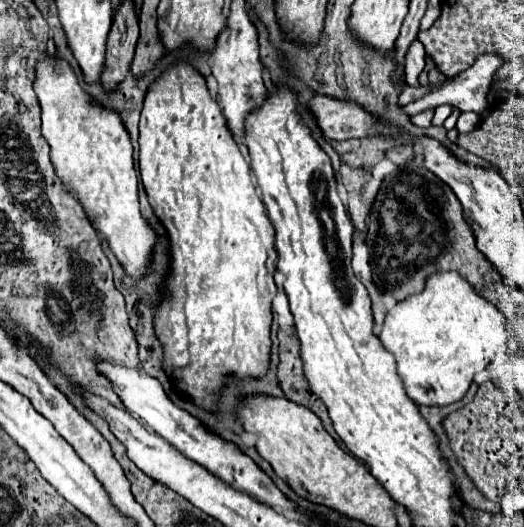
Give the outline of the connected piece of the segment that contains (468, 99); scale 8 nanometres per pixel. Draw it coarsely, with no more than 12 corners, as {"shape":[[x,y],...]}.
{"shape":[[485,53],[441,89],[409,103],[413,117],[441,103],[485,117],[489,83],[505,63]]}

